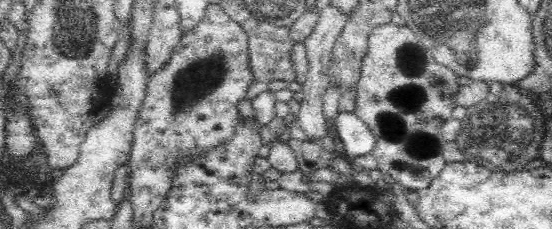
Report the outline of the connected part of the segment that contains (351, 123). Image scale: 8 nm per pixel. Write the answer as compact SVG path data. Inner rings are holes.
M354 112L339 113L331 125L339 146L351 159L371 154L376 139L371 129Z

